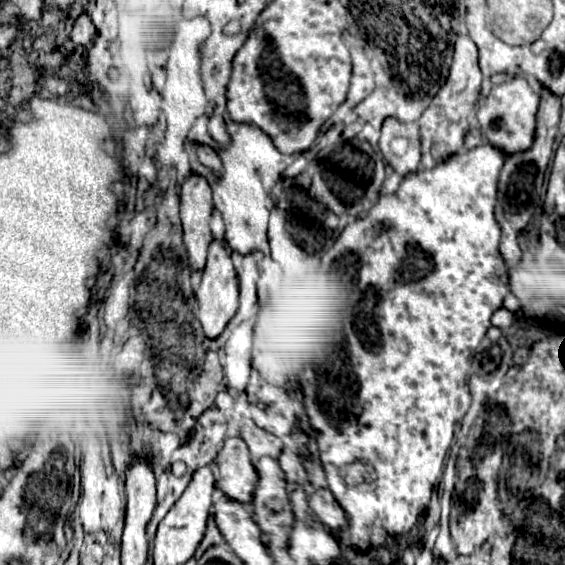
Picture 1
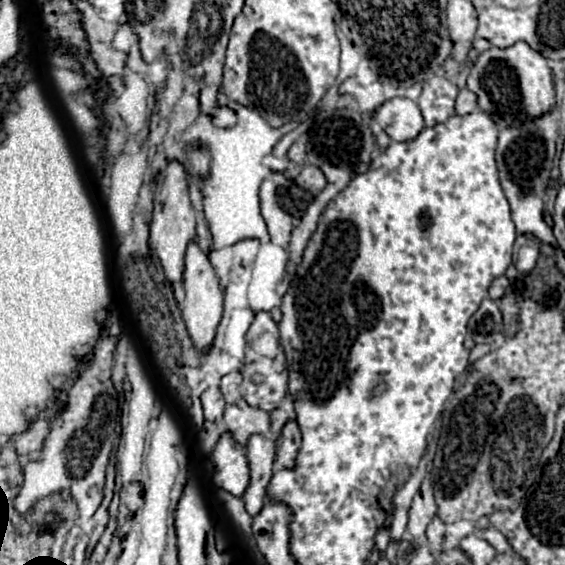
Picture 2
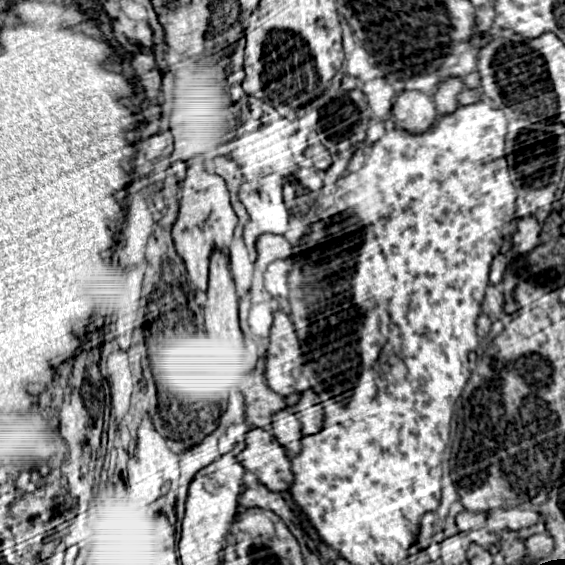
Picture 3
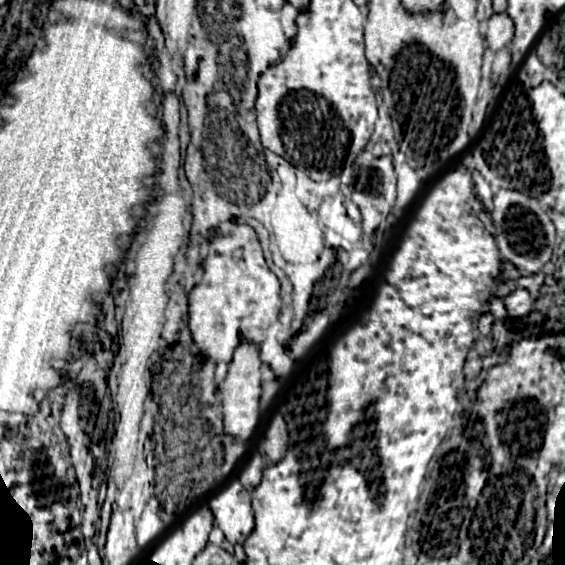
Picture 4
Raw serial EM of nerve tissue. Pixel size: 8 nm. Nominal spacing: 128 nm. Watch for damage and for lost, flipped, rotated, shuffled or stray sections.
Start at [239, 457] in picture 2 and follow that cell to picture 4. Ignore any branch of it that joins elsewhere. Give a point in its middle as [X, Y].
[231, 507]

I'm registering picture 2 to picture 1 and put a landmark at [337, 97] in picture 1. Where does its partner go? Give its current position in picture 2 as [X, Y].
[322, 68]

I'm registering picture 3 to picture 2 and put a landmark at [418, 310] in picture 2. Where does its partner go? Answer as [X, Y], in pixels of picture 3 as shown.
[425, 290]

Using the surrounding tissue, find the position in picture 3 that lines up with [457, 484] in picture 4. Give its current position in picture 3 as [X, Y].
[485, 429]

